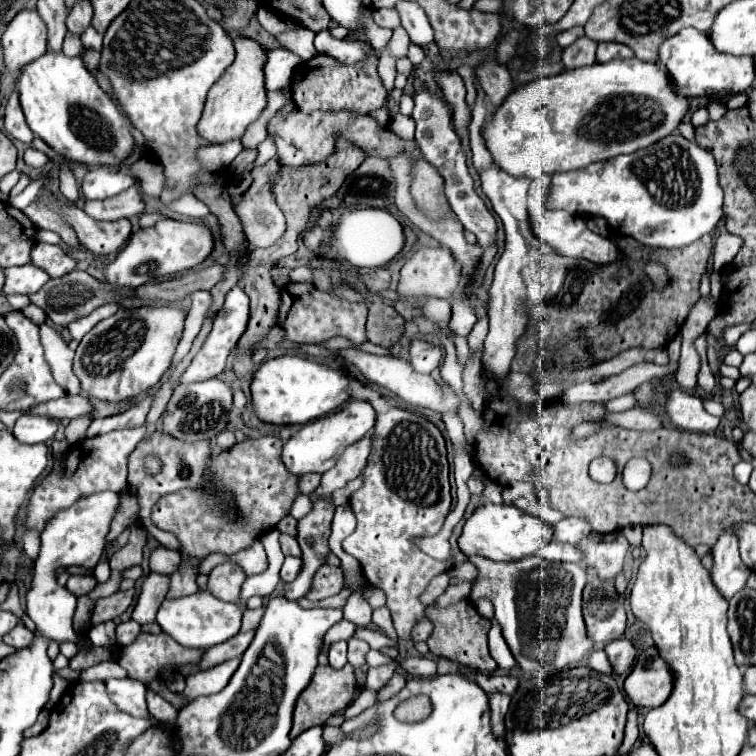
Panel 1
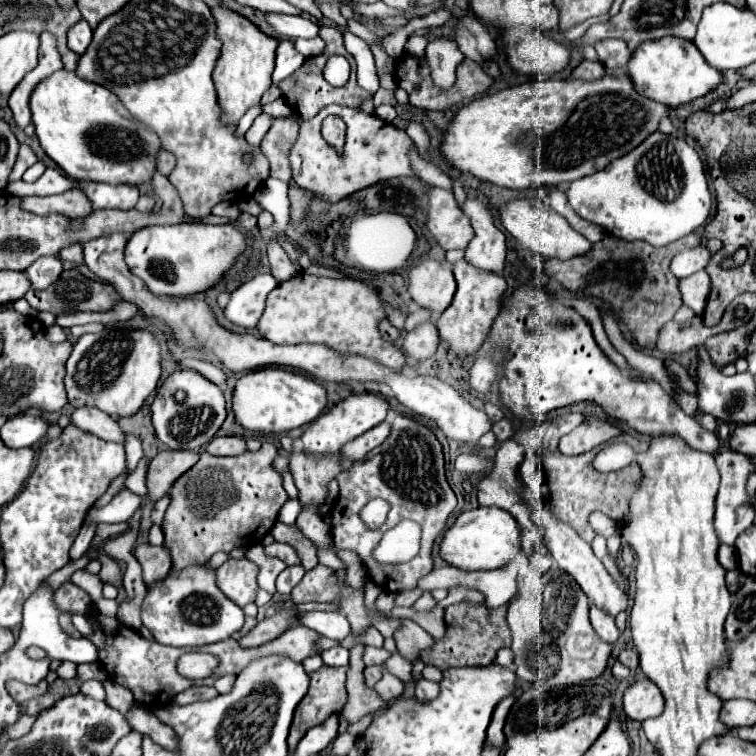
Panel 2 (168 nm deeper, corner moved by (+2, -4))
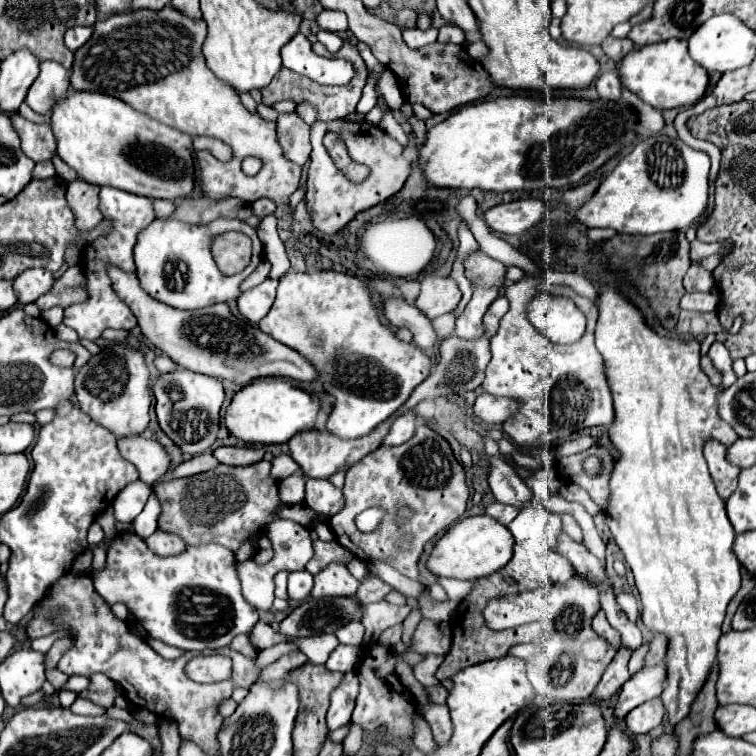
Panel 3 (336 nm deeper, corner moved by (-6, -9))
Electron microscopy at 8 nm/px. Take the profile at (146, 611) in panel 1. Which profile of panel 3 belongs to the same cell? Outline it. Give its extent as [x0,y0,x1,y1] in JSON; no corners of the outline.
[147,530,185,556]

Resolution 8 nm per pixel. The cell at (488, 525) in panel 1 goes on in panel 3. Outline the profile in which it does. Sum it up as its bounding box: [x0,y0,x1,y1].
[425,514,513,580]

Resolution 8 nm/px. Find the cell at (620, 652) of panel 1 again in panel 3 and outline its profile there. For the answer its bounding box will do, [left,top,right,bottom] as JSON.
[645,634,667,664]

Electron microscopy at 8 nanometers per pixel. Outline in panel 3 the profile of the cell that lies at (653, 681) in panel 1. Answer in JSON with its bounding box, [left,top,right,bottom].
[625,698,665,736]

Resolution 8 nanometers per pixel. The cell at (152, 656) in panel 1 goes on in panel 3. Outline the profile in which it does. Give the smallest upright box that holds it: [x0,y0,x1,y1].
[27,574,259,754]

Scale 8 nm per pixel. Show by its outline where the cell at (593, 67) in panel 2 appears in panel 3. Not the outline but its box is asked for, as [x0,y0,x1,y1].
[597,72,621,100]

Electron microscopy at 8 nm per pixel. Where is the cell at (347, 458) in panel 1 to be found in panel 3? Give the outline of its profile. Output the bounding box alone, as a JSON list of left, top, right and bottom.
[383,410,417,446]

